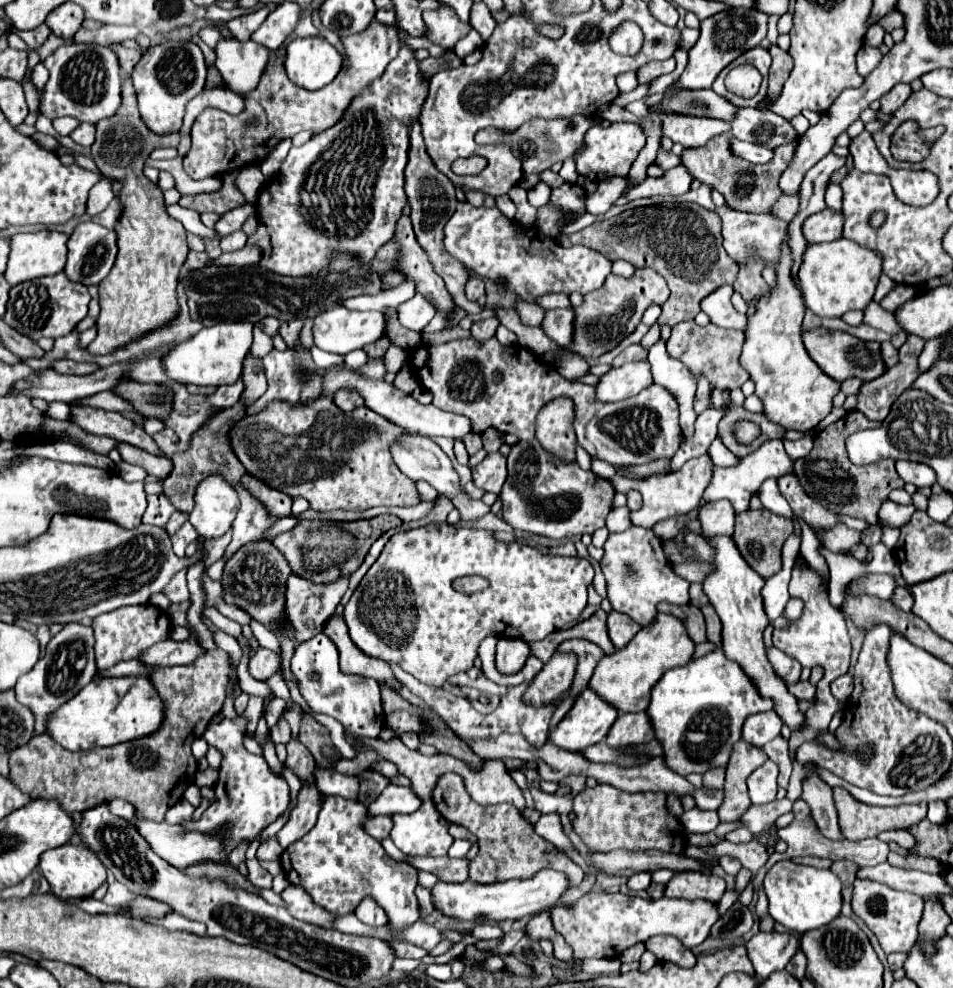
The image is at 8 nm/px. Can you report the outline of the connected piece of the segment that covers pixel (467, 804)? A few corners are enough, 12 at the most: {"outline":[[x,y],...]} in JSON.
{"outline":[[457,773],[433,803],[479,839],[469,881],[527,879],[545,867],[571,887],[581,867],[543,841],[515,805],[471,801]]}

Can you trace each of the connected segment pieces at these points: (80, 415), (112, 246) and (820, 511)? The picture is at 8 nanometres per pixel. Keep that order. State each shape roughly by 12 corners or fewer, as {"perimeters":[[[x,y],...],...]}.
{"perimeters":[[[69,405],[69,421],[147,453],[163,455],[151,435],[113,411]],[[83,221],[67,241],[65,273],[99,285],[117,255],[117,235]],[[795,475],[779,477],[779,489],[795,517],[813,531],[841,523],[837,513],[803,491]]]}

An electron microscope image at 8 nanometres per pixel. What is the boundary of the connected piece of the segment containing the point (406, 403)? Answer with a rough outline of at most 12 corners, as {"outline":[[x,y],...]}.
{"outline":[[327,367],[325,395],[355,391],[365,407],[425,437],[461,439],[471,421],[421,405],[395,385]]}

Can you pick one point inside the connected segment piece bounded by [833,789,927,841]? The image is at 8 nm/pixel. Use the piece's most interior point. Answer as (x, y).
(858, 821)

